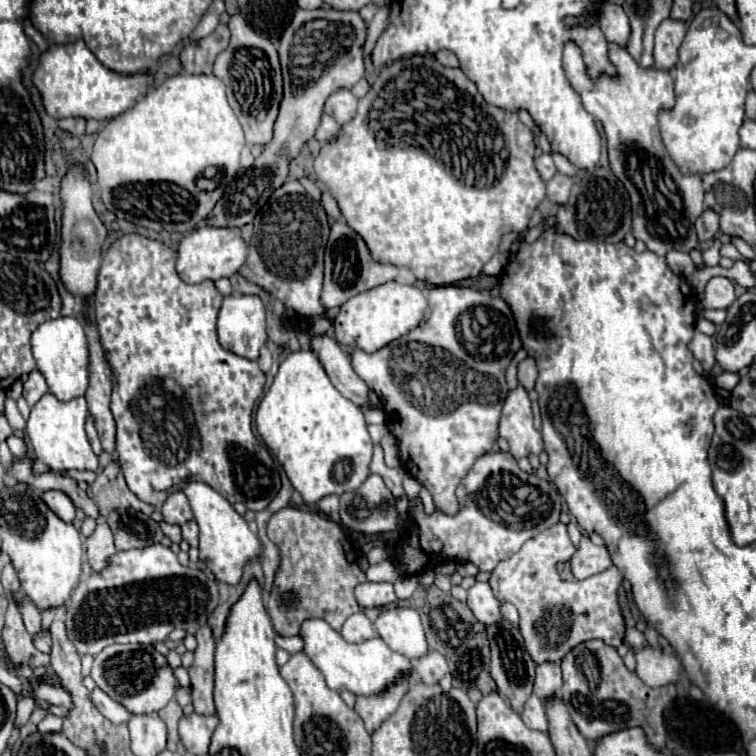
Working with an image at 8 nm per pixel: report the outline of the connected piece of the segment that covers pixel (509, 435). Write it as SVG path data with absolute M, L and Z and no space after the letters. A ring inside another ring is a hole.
M523 386L509 392L499 420L499 436L509 442L509 452L519 460L543 452L543 438L533 426L531 400Z

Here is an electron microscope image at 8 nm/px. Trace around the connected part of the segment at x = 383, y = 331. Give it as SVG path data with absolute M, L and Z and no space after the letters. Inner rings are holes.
M395 280L385 282L377 288L371 288L369 292L361 292L353 298L349 298L337 318L335 318L335 338L339 344L345 344L349 348L361 348L365 352L375 352L389 344L391 340L403 336L407 330L415 328L423 320L423 312L427 308L427 298L417 286L399 284Z

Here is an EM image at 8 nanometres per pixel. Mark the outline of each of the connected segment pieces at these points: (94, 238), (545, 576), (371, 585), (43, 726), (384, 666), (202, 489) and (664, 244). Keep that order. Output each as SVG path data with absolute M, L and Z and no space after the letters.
M79 166L71 168L69 176L63 178L59 196L63 200L63 244L59 274L69 292L73 292L77 298L89 298L97 286L97 268L101 264L101 246L107 238L107 230L91 206L91 184Z
M559 522L527 540L519 552L499 562L491 572L489 584L493 594L519 610L519 630L535 664L543 664L545 660L559 664L577 644L595 638L615 648L623 644L625 622L617 598L623 574L611 566L585 580L565 580L561 578L557 564L569 564L573 552L575 546L569 540L567 526Z
M369 580L355 588L355 598L361 608L387 606L397 600L395 588L391 582L369 582Z
M47 714L41 724L39 724L39 732L41 734L49 734L49 732L59 732L61 730L61 724L63 720L59 716L53 716L53 714Z
M321 618L303 620L299 636L305 642L303 652L323 672L327 686L337 690L337 692L349 690L357 696L371 696L371 694L385 690L385 686L391 684L399 672L413 672L409 658L393 652L379 636L369 638L369 640L359 642L359 644L351 644L351 642L343 640L343 636L339 632L335 632Z
M189 482L183 492L187 494L195 522L199 524L199 554L205 566L215 574L219 582L227 582L229 586L237 586L243 576L243 568L251 558L263 554L263 544L257 534L253 534L241 514L211 486L205 482Z
M573 42L565 44L563 50L563 66L569 82L581 94L585 110L605 128L611 170L623 182L631 198L633 236L643 240L647 248L659 256L671 250L689 254L699 246L695 220L705 206L701 176L683 174L661 140L657 112L673 104L673 78L669 72L637 66L625 48L615 44L609 44L609 58L617 66L617 76L599 76L593 80L585 74L581 50Z

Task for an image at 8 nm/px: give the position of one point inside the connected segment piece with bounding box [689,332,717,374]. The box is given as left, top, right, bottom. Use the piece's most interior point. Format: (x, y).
(701, 346)

